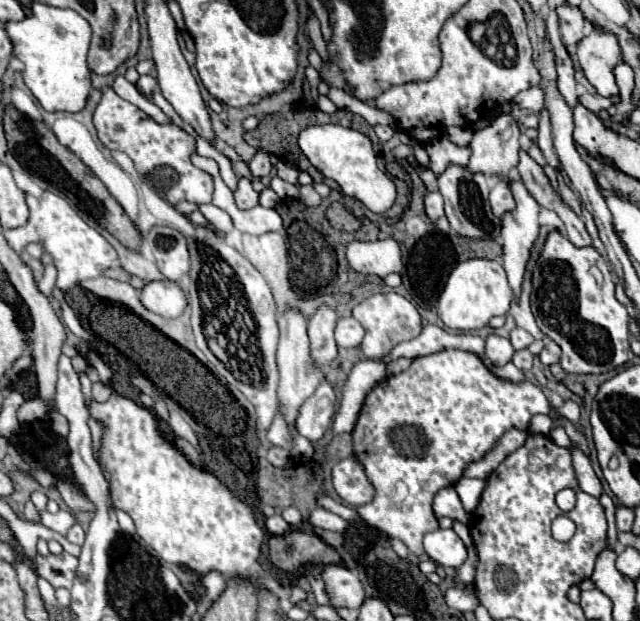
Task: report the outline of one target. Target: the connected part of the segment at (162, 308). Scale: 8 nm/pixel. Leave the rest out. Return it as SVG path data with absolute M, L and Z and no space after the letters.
M151 281L141 289L143 305L163 317L179 317L187 307L187 297L177 283Z

